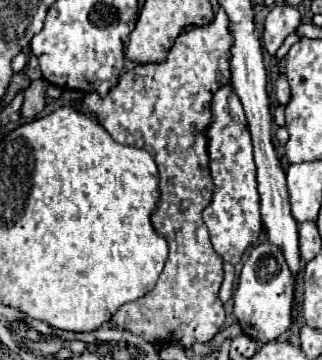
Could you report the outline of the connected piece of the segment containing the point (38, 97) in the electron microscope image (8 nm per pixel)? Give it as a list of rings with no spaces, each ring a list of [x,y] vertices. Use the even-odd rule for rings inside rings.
[[[43,79],[39,81],[33,81],[27,89],[25,89],[25,103],[23,103],[23,109],[21,109],[21,115],[27,117],[27,119],[33,119],[37,113],[43,111],[45,107],[45,89],[47,89],[47,83]]]

